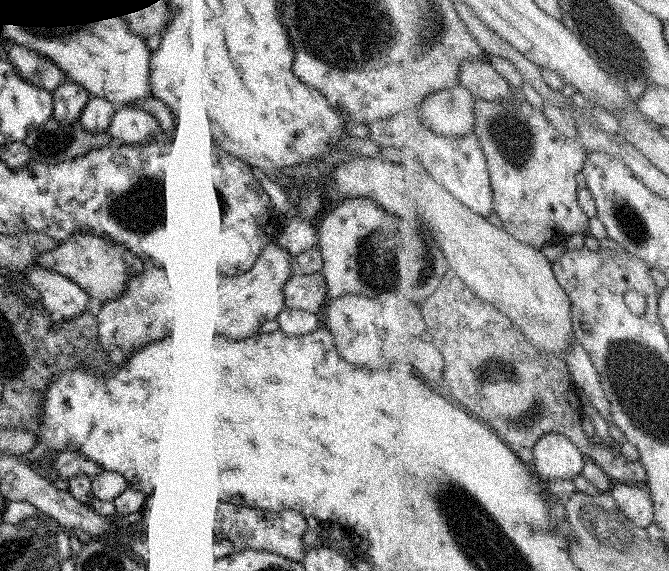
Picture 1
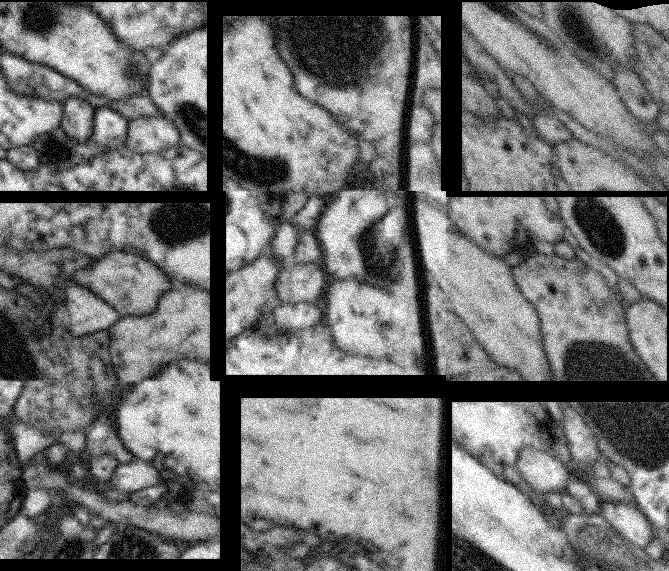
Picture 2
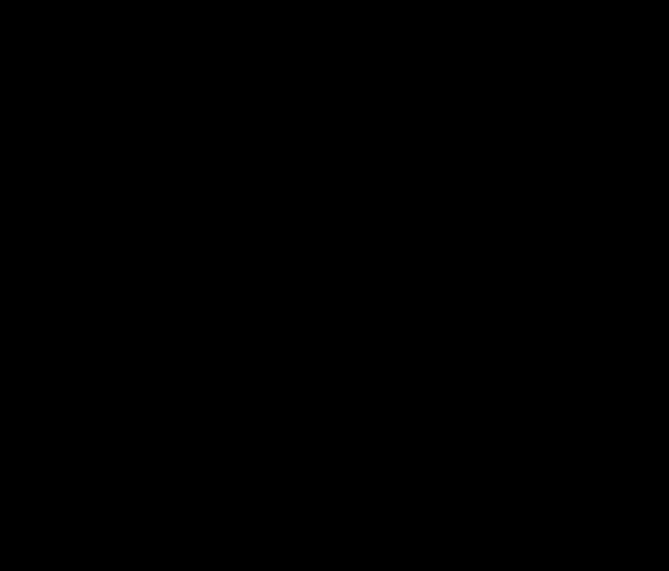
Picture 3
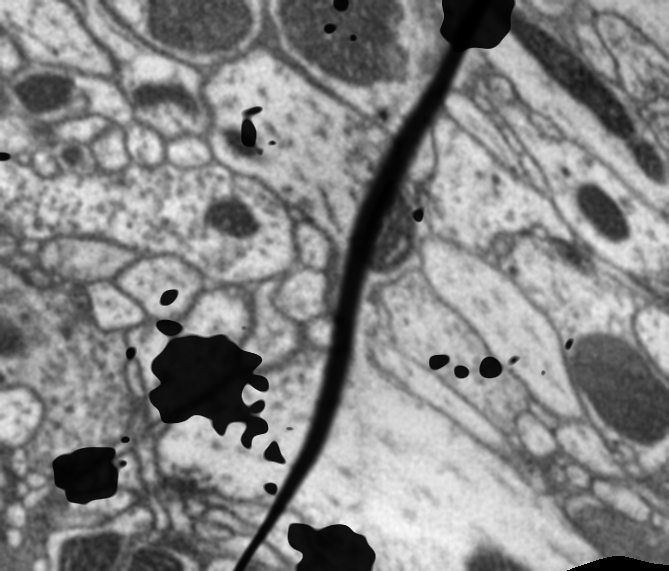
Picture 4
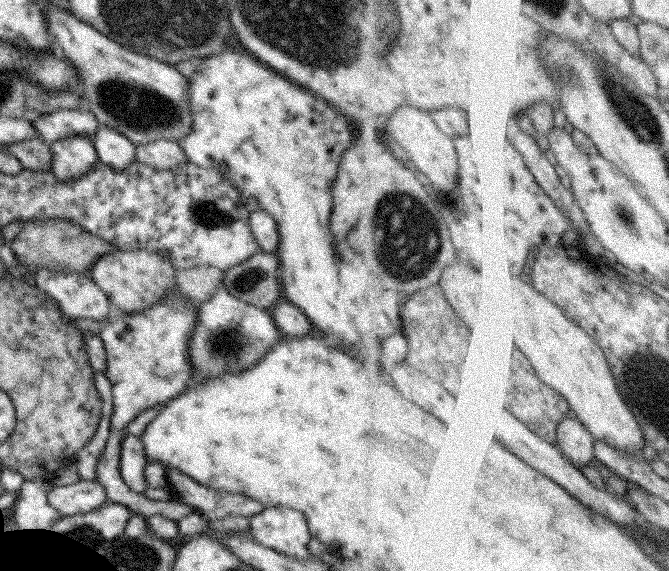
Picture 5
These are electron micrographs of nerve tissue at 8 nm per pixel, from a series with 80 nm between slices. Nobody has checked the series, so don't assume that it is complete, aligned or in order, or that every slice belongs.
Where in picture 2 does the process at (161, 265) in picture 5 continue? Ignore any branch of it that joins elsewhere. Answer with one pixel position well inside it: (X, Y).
(132, 286)

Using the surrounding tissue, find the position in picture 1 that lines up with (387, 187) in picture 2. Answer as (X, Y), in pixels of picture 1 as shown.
(394, 172)

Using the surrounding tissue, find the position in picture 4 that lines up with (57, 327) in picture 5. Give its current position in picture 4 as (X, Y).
(94, 338)

